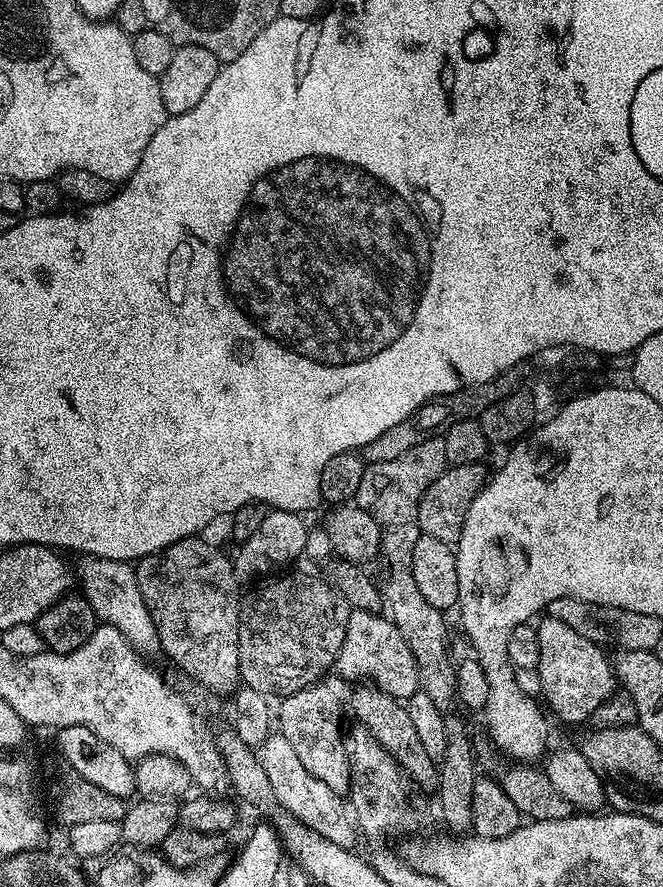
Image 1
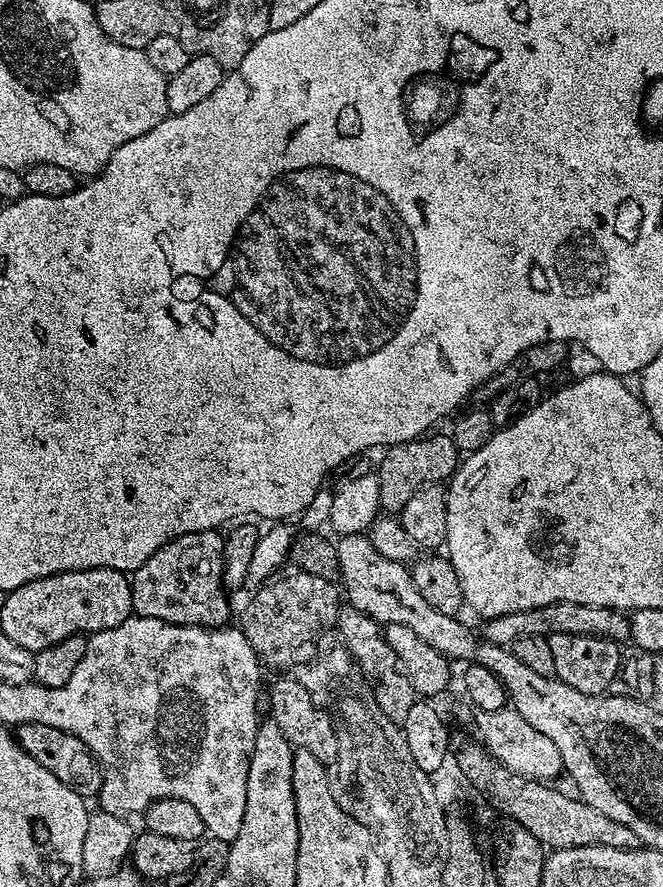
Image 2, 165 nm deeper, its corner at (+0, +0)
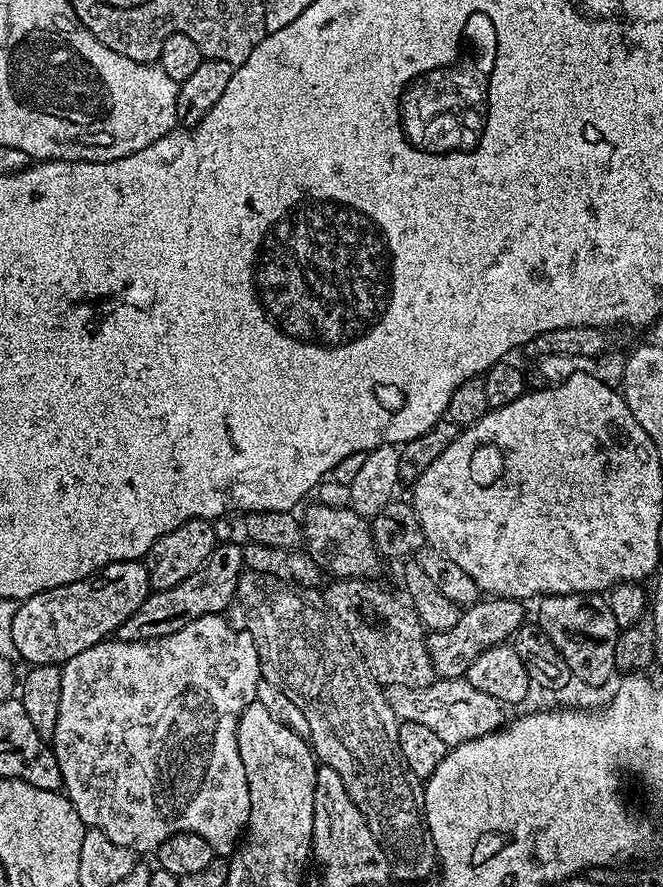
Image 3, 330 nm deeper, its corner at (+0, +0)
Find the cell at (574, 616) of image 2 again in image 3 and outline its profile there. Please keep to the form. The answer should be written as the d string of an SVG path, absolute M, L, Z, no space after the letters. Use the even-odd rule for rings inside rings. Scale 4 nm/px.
M481 598L463 609L458 618L458 626L445 632L428 632L428 653L437 677L446 680L459 680L467 677L470 662L482 654L482 650L490 650L490 646L498 646L511 641L521 624L525 623L525 605L519 600L510 598Z

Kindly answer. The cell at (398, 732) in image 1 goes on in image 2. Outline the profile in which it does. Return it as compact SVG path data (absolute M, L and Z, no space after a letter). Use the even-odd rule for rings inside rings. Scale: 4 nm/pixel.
M351 606L341 607L335 627L340 628L340 636L344 639L341 640L343 647L348 649L348 653L360 667L360 672L368 681L368 687L372 689L382 714L386 714L386 718L390 718L395 724L403 725L406 713L409 712L410 706L414 706L418 697L410 678L396 661L390 642L384 637L384 628L377 624L374 618Z

